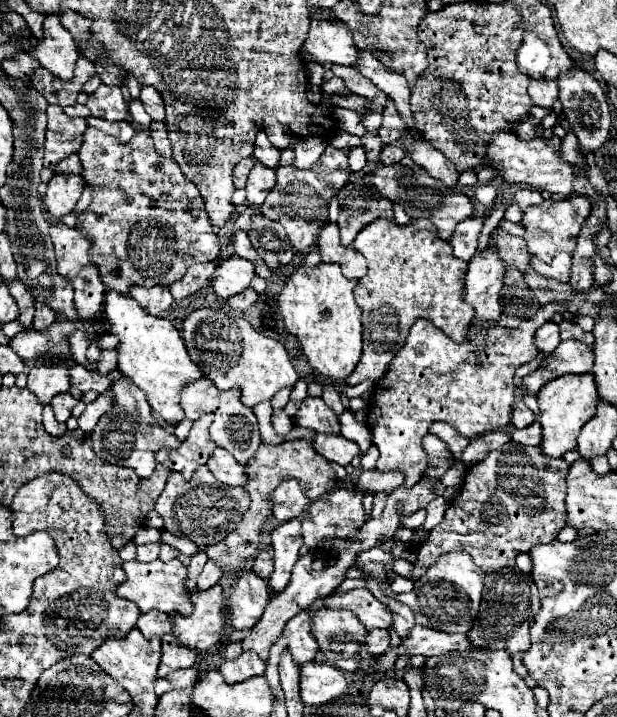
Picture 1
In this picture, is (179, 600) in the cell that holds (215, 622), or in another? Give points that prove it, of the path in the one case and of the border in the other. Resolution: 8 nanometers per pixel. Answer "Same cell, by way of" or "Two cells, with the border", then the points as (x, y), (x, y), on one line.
Two cells, with the border (171, 616), (191, 615), (191, 592)

